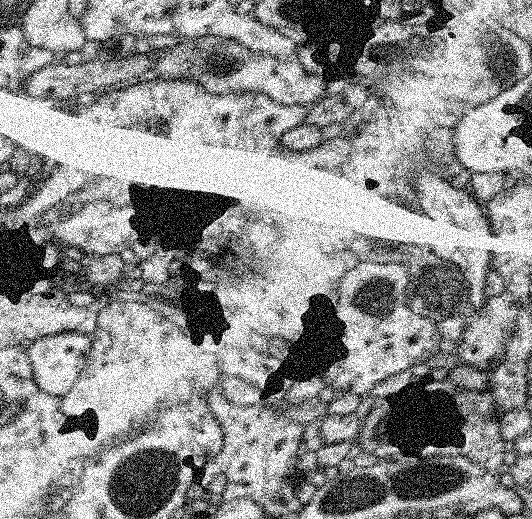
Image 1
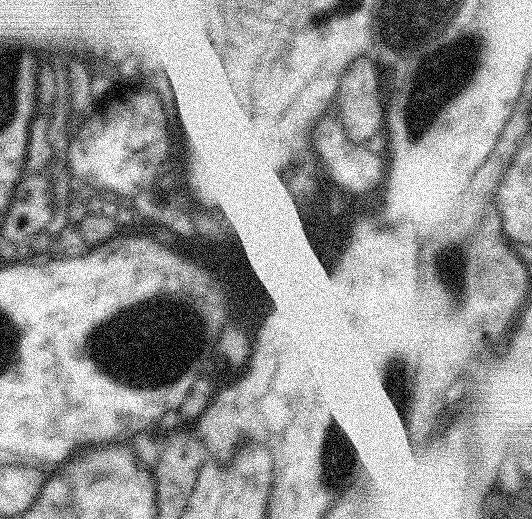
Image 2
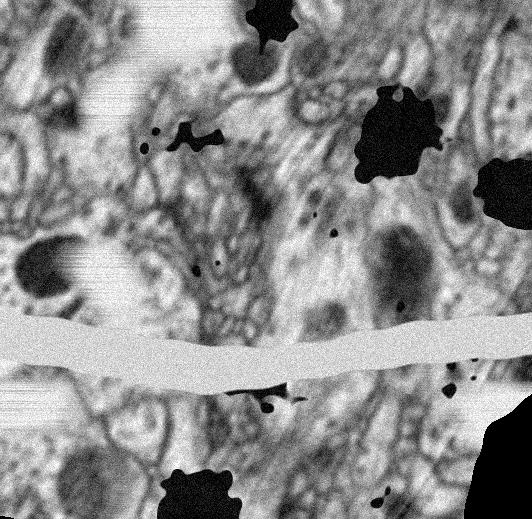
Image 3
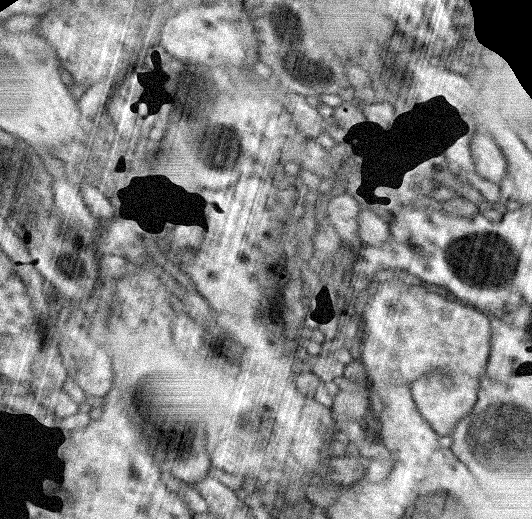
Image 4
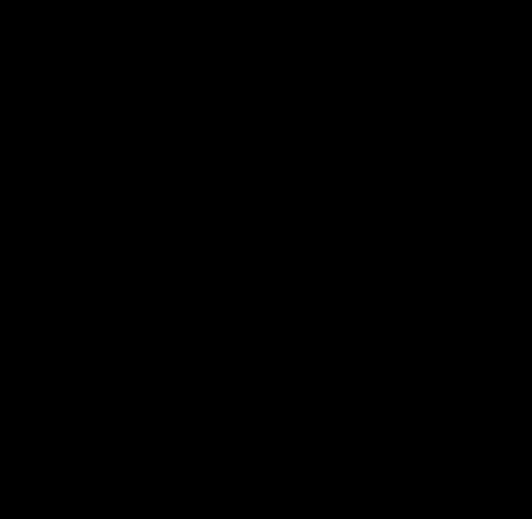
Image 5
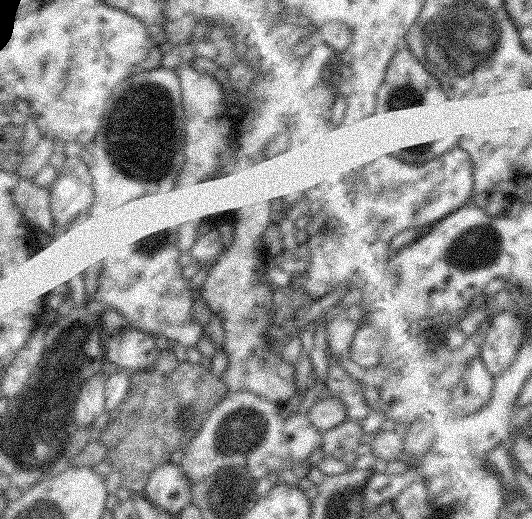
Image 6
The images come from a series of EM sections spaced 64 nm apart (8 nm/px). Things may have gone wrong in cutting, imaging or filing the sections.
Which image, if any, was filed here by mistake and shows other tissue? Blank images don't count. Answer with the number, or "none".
2

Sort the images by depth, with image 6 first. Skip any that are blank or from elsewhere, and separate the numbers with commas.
6, 4, 3, 1

